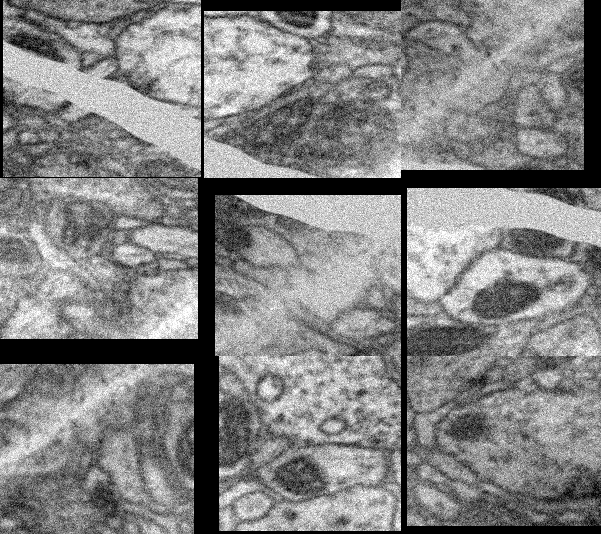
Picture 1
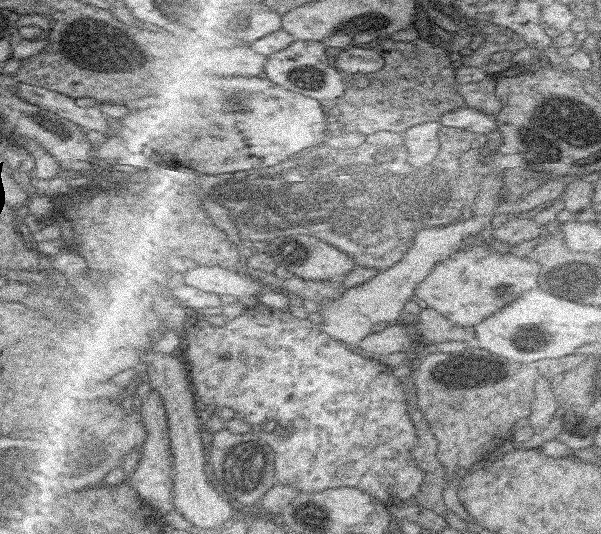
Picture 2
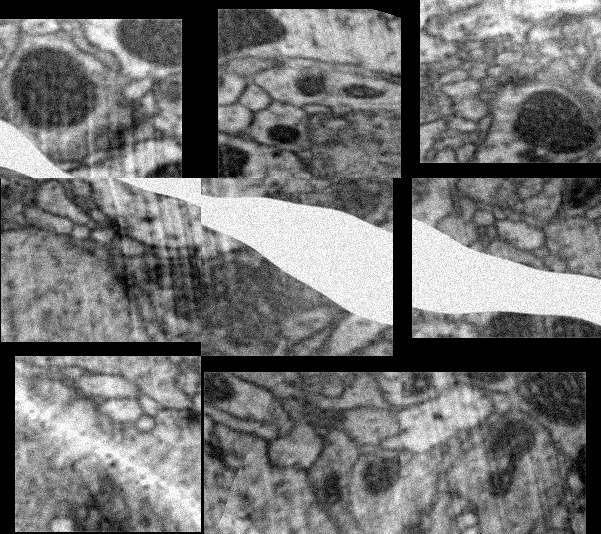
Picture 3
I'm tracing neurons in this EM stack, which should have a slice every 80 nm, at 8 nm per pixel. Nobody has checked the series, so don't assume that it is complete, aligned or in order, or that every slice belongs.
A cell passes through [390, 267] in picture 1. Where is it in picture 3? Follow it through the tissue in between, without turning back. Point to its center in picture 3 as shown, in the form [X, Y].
[404, 381]

